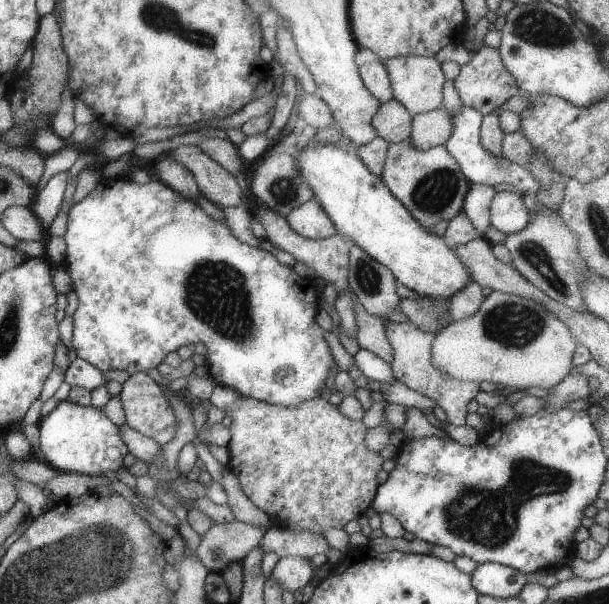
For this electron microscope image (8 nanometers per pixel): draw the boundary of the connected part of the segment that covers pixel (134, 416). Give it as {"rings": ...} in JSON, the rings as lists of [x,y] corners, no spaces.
{"rings":[[[138,372],[131,374],[127,381],[123,383],[123,389],[119,395],[123,405],[126,425],[135,429],[137,433],[155,439],[157,443],[163,445],[170,443],[175,438],[175,413],[169,401],[165,399],[162,387],[157,385],[147,372]]]}

